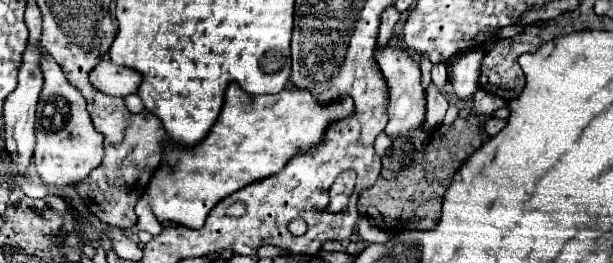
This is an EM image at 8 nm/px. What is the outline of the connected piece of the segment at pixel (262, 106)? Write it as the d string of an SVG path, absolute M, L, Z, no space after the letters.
M229 84L227 92L225 92L225 104L223 110L215 122L215 126L211 128L211 132L207 134L207 138L193 146L193 148L181 148L169 140L165 140L165 162L159 168L159 172L151 178L147 192L151 196L151 208L153 214L157 216L159 222L167 222L167 224L183 224L187 228L201 228L209 216L209 212L227 196L235 194L237 190L263 180L267 176L273 176L277 172L281 172L287 162L305 150L311 150L313 146L321 144L321 140L325 138L325 130L341 120L351 116L355 110L353 100L349 100L349 96L343 98L335 98L333 104L321 104L317 102L317 98L313 96L311 90L301 90L293 84L287 84L281 92L277 94L247 94L243 90L239 90L237 84Z

